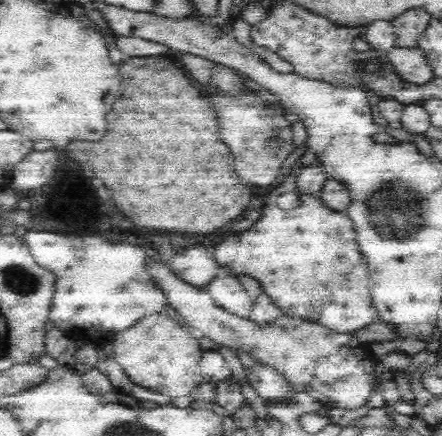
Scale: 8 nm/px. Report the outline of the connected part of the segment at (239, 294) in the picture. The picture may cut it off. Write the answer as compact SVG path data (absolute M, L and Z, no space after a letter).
M220 273L207 284L205 289L210 293L216 306L230 311L240 318L249 317L254 300L250 298L242 282L233 275Z

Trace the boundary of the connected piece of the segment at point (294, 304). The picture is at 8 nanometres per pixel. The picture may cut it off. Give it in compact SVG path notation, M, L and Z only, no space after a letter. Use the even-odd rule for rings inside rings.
M291 172L284 176L282 184L270 188L262 218L246 232L228 236L224 242L220 242L214 248L214 260L236 274L246 274L257 280L263 293L270 297L282 313L290 317L304 318L334 332L350 334L378 320L374 318L374 310L370 310L371 290L368 286L366 258L362 258L362 254L358 254L358 246L354 246L354 234L350 234L348 214L326 209L320 197L300 193ZM286 192L298 193L299 205L292 210L282 210L276 203L278 196Z

